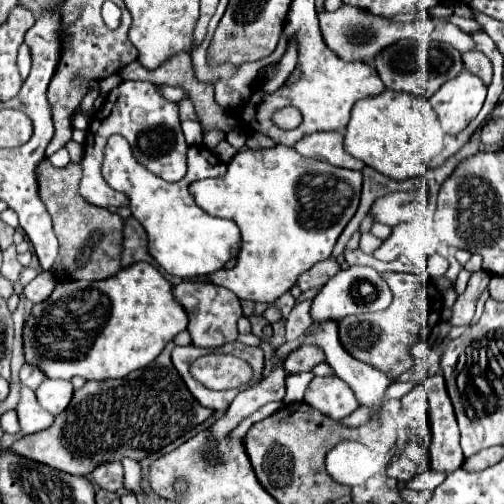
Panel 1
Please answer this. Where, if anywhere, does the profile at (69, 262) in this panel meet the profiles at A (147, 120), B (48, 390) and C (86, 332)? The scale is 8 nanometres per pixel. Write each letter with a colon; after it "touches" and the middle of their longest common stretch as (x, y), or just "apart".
A: touches (81, 194)
B: apart
C: touches (93, 280)

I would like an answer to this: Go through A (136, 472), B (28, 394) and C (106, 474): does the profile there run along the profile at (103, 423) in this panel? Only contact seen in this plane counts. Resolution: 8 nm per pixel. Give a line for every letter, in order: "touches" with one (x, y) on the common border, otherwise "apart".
A: touches (130, 458)
B: touches (42, 430)
C: touches (105, 463)

